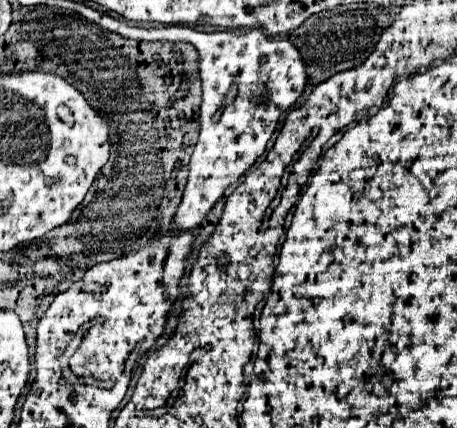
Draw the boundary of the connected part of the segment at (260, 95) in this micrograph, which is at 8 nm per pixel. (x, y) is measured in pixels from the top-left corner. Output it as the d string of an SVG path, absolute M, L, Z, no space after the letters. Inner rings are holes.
M77 5L77 13L85 19L97 23L103 29L119 33L127 39L139 41L189 41L201 55L199 75L203 83L203 105L201 105L201 135L195 145L189 163L189 181L183 193L183 201L173 219L171 229L191 231L199 227L215 201L223 197L225 189L239 181L239 177L265 153L267 141L271 139L281 115L295 105L299 95L307 85L305 63L299 49L281 37L269 37L261 29L247 33L201 33L191 27L167 25L167 27L135 27L119 21L107 13L95 11L91 7ZM231 85L237 85L239 95L231 105L227 105L219 119L215 113L223 105L223 97L229 93Z

